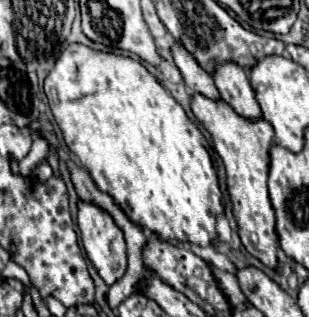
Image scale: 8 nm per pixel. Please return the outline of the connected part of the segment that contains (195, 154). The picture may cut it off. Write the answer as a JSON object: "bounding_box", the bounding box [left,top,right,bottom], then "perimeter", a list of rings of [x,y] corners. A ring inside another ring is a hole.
{"bounding_box":[44,44,224,246],"perimeter":[[[70,44],[62,56],[56,60],[56,68],[46,76],[44,80],[44,92],[48,96],[48,104],[50,110],[54,114],[56,124],[60,126],[62,134],[64,134],[64,142],[68,144],[68,148],[76,154],[76,160],[80,162],[80,166],[84,166],[92,180],[96,182],[96,186],[110,194],[116,204],[128,214],[128,218],[138,224],[138,226],[146,226],[150,232],[156,232],[160,238],[170,240],[170,242],[192,242],[198,246],[210,246],[214,236],[216,236],[216,216],[224,212],[222,208],[222,192],[218,186],[218,176],[216,176],[216,168],[212,164],[212,158],[208,154],[208,150],[202,144],[202,134],[198,130],[198,126],[186,116],[184,108],[170,96],[170,92],[136,60],[128,58],[128,56],[120,56],[120,54],[112,54],[112,52],[100,52],[100,50],[92,50],[84,44]]]}

